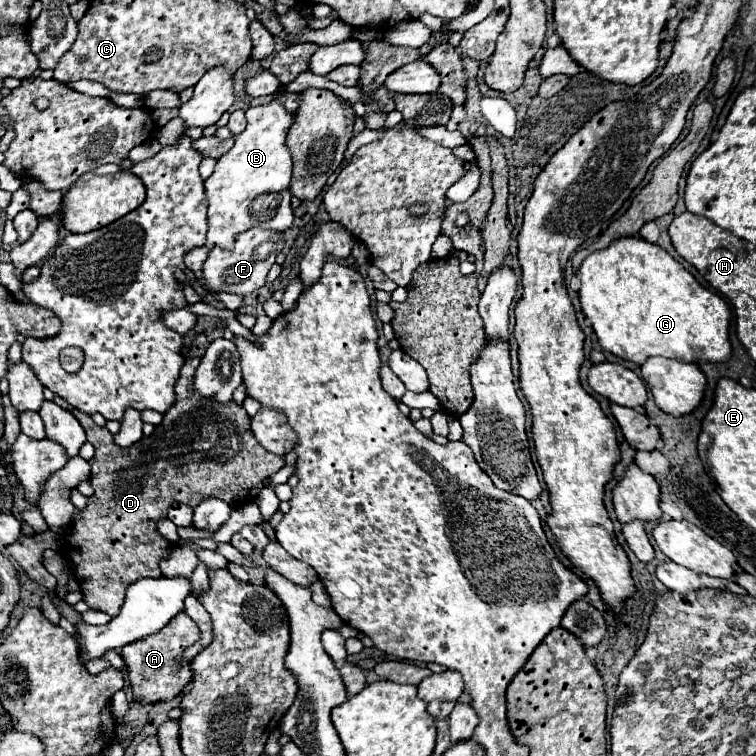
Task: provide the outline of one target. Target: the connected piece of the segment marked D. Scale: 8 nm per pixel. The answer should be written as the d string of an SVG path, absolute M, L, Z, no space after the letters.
M200 356L186 360L176 382L176 404L164 414L164 420L160 426L156 426L154 434L150 438L142 438L140 444L134 444L132 448L116 448L108 428L96 426L88 414L70 408L70 412L82 424L88 442L96 448L96 456L90 460L90 484L94 488L94 496L88 498L88 508L80 512L80 520L72 524L72 530L68 530L64 558L72 560L74 576L84 594L84 602L92 610L102 610L110 616L116 616L124 604L124 594L130 584L146 576L158 576L158 562L168 556L170 542L156 532L156 522L166 516L166 510L172 504L183 503L195 507L208 496L220 498L230 506L252 502L264 488L264 480L284 466L284 456L268 452L254 438L250 430L250 416L242 404L236 404L234 400L220 404L196 392L194 374L200 360Z

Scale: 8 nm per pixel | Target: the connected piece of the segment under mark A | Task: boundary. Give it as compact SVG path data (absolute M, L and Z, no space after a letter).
M180 612L158 634L146 636L142 640L124 646L122 658L128 666L128 680L132 686L134 700L140 704L156 704L156 702L168 702L178 694L182 694L192 680L190 662L182 662L184 650L192 646L196 640L200 640L200 630L196 622L188 614Z

